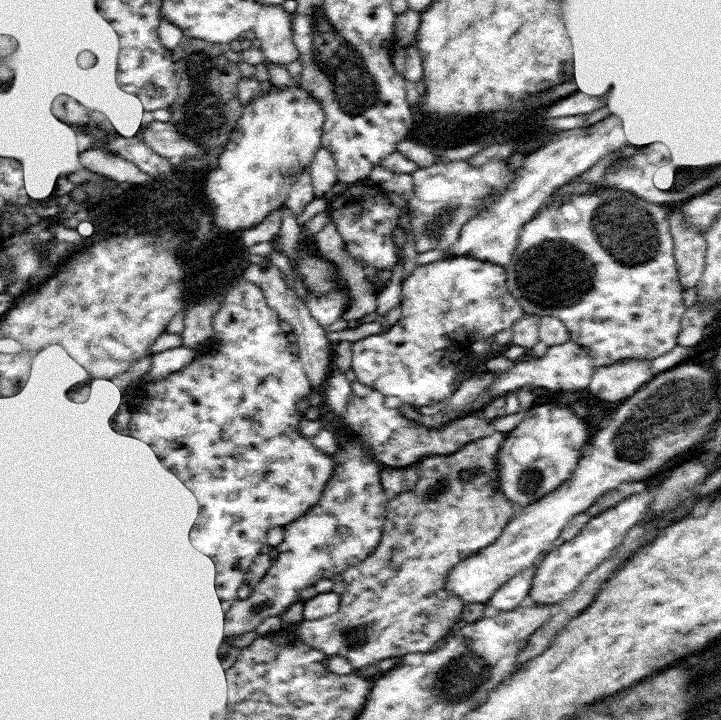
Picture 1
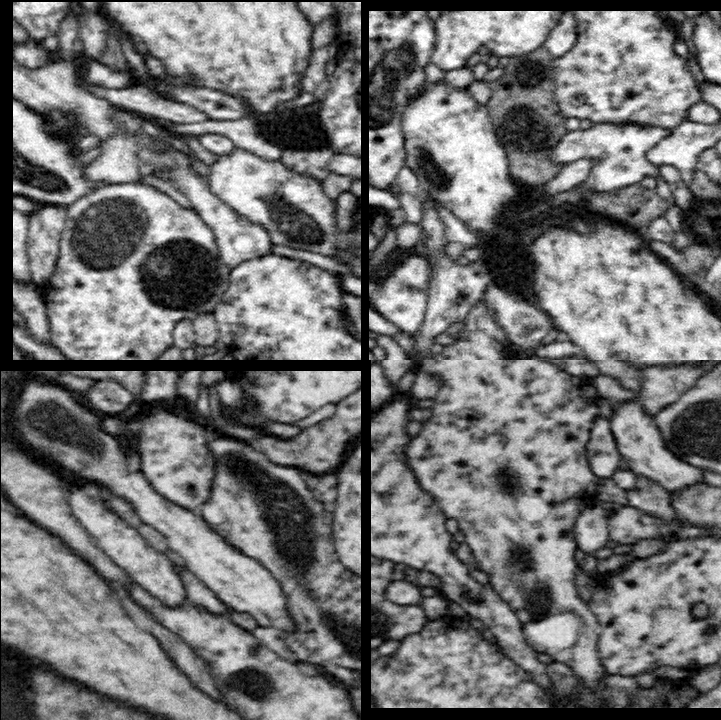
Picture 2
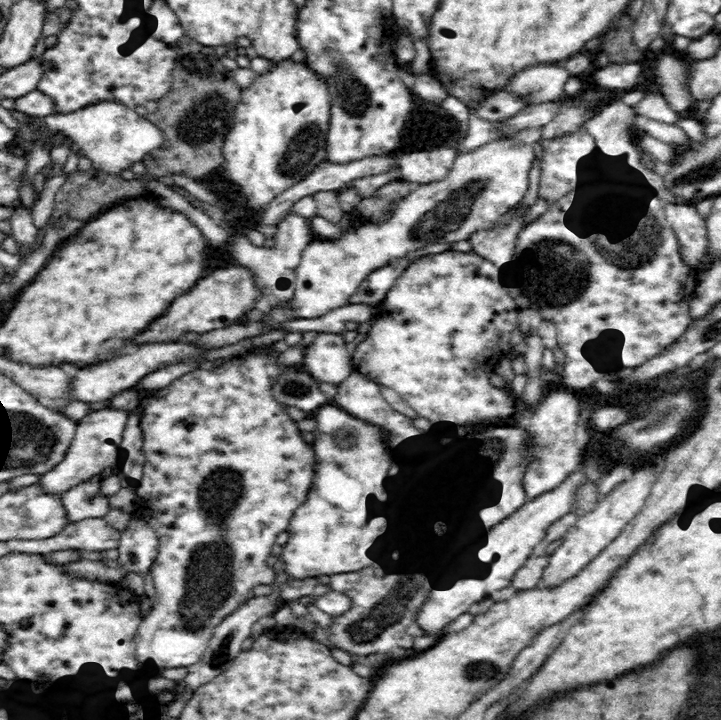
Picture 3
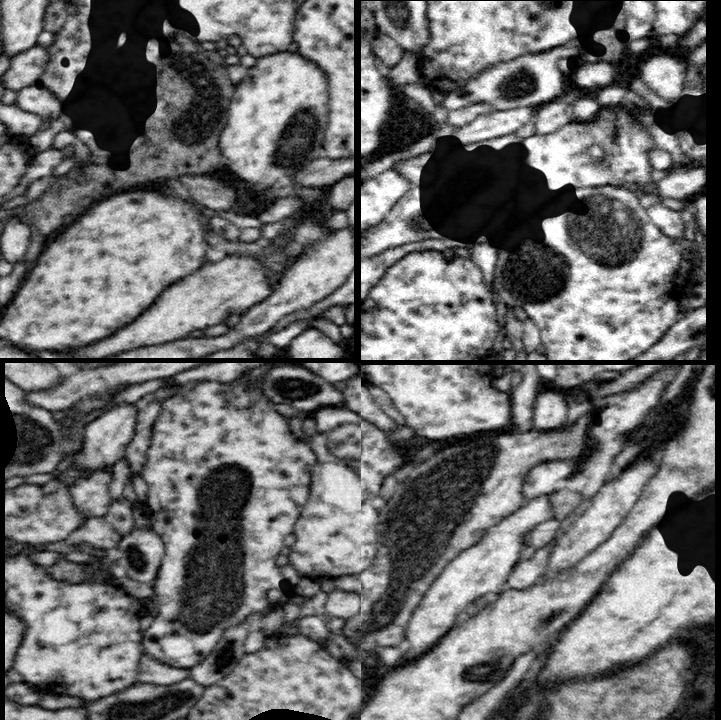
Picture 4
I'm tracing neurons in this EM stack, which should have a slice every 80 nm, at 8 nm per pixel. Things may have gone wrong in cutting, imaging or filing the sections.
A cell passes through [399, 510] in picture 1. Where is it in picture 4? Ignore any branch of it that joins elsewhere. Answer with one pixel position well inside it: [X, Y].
[443, 508]

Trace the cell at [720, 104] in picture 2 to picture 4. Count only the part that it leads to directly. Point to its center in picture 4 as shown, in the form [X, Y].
[26, 67]

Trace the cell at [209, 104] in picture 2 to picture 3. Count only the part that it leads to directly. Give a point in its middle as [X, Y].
[499, 106]

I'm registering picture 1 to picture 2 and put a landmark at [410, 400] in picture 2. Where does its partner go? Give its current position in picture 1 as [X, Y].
[320, 412]

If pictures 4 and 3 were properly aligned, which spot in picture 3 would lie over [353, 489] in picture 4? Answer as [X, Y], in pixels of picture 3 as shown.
[348, 487]

